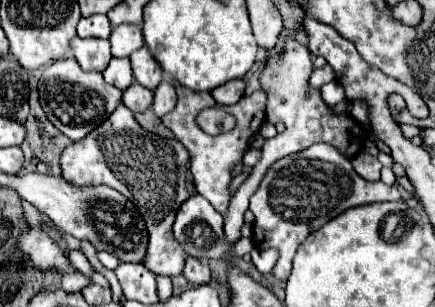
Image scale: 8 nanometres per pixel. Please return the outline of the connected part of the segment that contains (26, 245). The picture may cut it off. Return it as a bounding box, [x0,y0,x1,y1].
[20,227,74,275]

